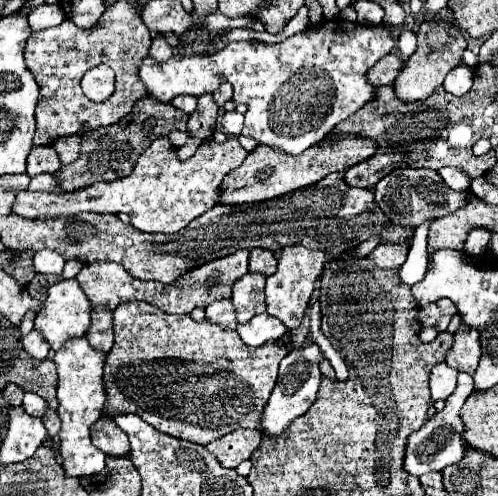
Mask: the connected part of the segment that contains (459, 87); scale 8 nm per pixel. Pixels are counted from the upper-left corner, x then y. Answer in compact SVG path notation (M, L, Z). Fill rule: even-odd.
M458 65L446 75L443 87L452 95L464 95L472 87L472 71L466 65Z

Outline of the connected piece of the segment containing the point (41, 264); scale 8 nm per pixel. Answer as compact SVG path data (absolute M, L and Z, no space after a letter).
M50 249L38 251L34 255L34 271L36 273L52 273L52 275L60 275L64 267L64 259Z

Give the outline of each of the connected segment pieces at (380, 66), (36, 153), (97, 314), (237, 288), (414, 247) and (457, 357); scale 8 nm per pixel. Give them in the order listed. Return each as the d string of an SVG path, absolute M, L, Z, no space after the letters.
M388 53L384 55L370 71L368 71L368 81L370 85L374 87L380 87L380 85L392 85L392 81L396 79L396 75L400 73L404 61L394 55L394 53Z
M52 145L34 147L28 155L28 177L36 177L40 173L56 173L60 169L60 159Z
M92 309L92 323L86 333L86 339L94 349L102 353L108 353L112 349L112 313L108 309Z
M246 273L236 281L232 291L232 303L236 309L236 321L248 323L254 315L266 311L264 303L264 277L256 273Z
M426 219L422 225L416 227L414 231L414 239L408 251L408 259L406 263L400 267L398 275L406 285L414 285L416 281L424 279L426 267L428 267L428 251L426 251L426 237L428 237L428 229L430 229L432 219Z
M460 327L454 333L454 345L448 351L446 363L458 371L464 371L468 375L474 375L480 359L480 341L478 333L472 327Z

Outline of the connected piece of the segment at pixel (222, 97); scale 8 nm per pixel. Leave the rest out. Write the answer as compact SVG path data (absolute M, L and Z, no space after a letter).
M222 83L222 85L212 93L212 97L214 97L216 105L222 107L226 101L232 99L232 85L230 85L230 83Z

